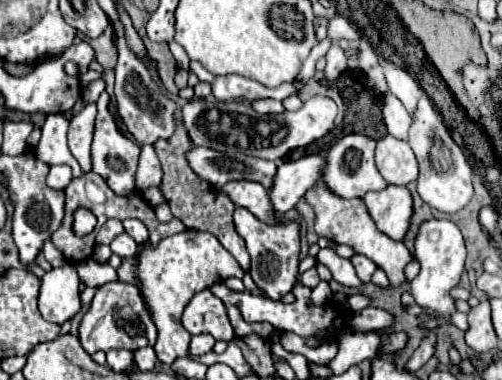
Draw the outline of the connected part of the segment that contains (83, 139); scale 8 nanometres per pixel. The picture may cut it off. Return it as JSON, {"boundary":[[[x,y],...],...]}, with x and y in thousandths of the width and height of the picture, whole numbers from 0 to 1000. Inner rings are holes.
{"boundary":[[[175,271],[159,292],[159,303],[151,303],[139,318],[139,339],[135,339],[135,387],[167,455],[183,445],[179,376],[183,376],[183,350],[187,350],[187,313],[191,313],[191,271]]]}

